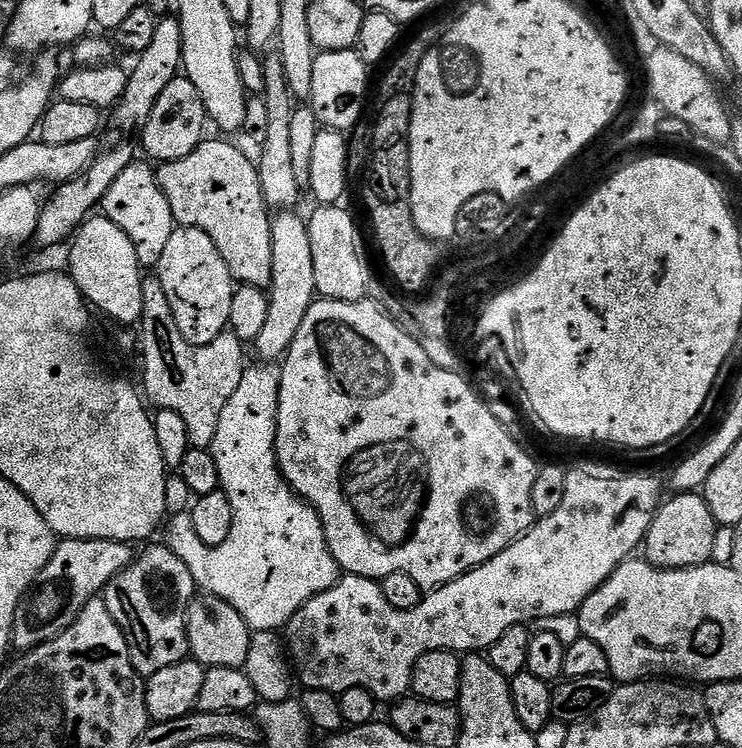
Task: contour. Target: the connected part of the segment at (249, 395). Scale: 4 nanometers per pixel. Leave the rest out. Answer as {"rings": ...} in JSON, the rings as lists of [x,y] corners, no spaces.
{"rings":[[[245,367],[242,382],[238,382],[238,390],[234,390],[234,394],[220,409],[210,449],[212,457],[218,462],[220,488],[228,495],[234,514],[234,522],[230,526],[226,542],[222,542],[217,548],[206,548],[197,538],[194,522],[188,514],[176,514],[171,517],[172,521],[171,519],[167,521],[168,540],[166,539],[168,549],[178,554],[178,558],[182,558],[186,566],[190,566],[190,574],[197,589],[203,590],[207,595],[217,596],[219,600],[234,606],[234,610],[242,614],[242,618],[253,633],[276,632],[283,629],[307,600],[330,590],[340,581],[342,575],[328,549],[320,513],[315,512],[311,504],[301,500],[292,491],[276,462],[276,415],[280,397],[280,368],[260,367],[264,368]]]}

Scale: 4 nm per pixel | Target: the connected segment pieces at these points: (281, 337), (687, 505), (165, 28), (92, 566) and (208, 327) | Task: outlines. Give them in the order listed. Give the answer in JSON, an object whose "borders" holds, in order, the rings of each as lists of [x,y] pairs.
{"borders":[[[[280,210],[271,217],[272,221],[272,282],[267,289],[268,313],[266,326],[262,326],[262,334],[254,341],[254,348],[264,362],[280,362],[288,354],[288,348],[298,334],[298,326],[302,326],[302,318],[306,318],[306,310],[310,310],[318,293],[314,282],[314,254],[310,254],[310,234],[308,221],[296,210]]],[[[676,494],[659,505],[642,545],[643,555],[655,568],[696,568],[711,561],[717,522],[710,514],[703,495]]],[[[169,14],[155,21],[156,29],[143,52],[135,57],[136,65],[128,72],[126,90],[122,98],[111,109],[112,124],[124,136],[132,136],[143,129],[150,118],[150,110],[154,110],[154,102],[162,95],[162,90],[170,86],[176,77],[181,75],[184,59],[182,58],[182,26],[175,15]]],[[[61,539],[56,546],[56,552],[53,554],[50,562],[40,573],[38,583],[29,591],[28,595],[20,602],[18,609],[19,619],[12,626],[13,649],[20,648],[21,653],[30,652],[32,649],[45,644],[51,640],[58,639],[65,630],[85,615],[88,603],[92,599],[99,597],[108,583],[114,579],[117,574],[127,568],[134,559],[134,552],[131,552],[127,543],[118,540],[69,540]]],[[[177,227],[170,234],[170,242],[166,242],[166,250],[162,250],[154,275],[162,282],[162,290],[166,290],[174,322],[186,342],[209,344],[225,332],[234,281],[226,262],[222,262],[222,254],[218,254],[218,246],[207,234],[197,228]]]]}

